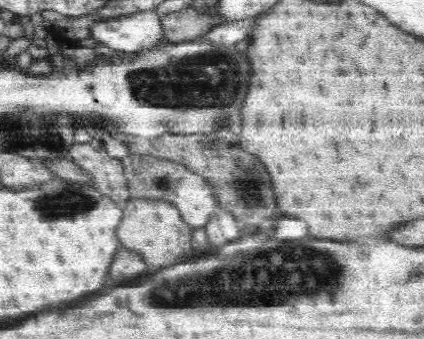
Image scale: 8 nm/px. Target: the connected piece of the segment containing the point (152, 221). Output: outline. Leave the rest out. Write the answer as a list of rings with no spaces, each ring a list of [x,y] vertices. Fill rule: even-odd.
[[[129,199],[117,233],[120,242],[123,243],[122,248],[139,252],[153,268],[161,268],[182,262],[186,258],[186,252],[190,252],[192,247],[196,246],[192,238],[193,229],[184,222],[182,213],[175,203]]]

